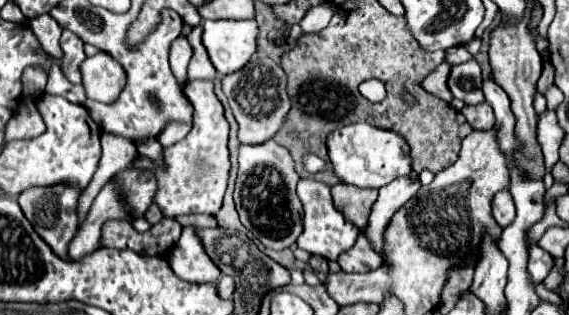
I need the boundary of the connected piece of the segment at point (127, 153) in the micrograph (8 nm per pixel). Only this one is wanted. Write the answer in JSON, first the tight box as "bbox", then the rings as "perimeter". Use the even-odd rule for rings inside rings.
{"bbox":[77,133,137,225],"perimeter":[[[103,133],[101,135],[101,147],[103,147],[103,155],[99,161],[99,169],[97,169],[93,181],[89,183],[89,187],[81,193],[79,203],[77,203],[79,225],[85,221],[93,199],[97,197],[99,189],[103,189],[103,185],[109,181],[109,177],[123,171],[125,167],[131,165],[131,161],[137,159],[135,143],[125,141],[125,137],[115,137],[111,133]]]}

